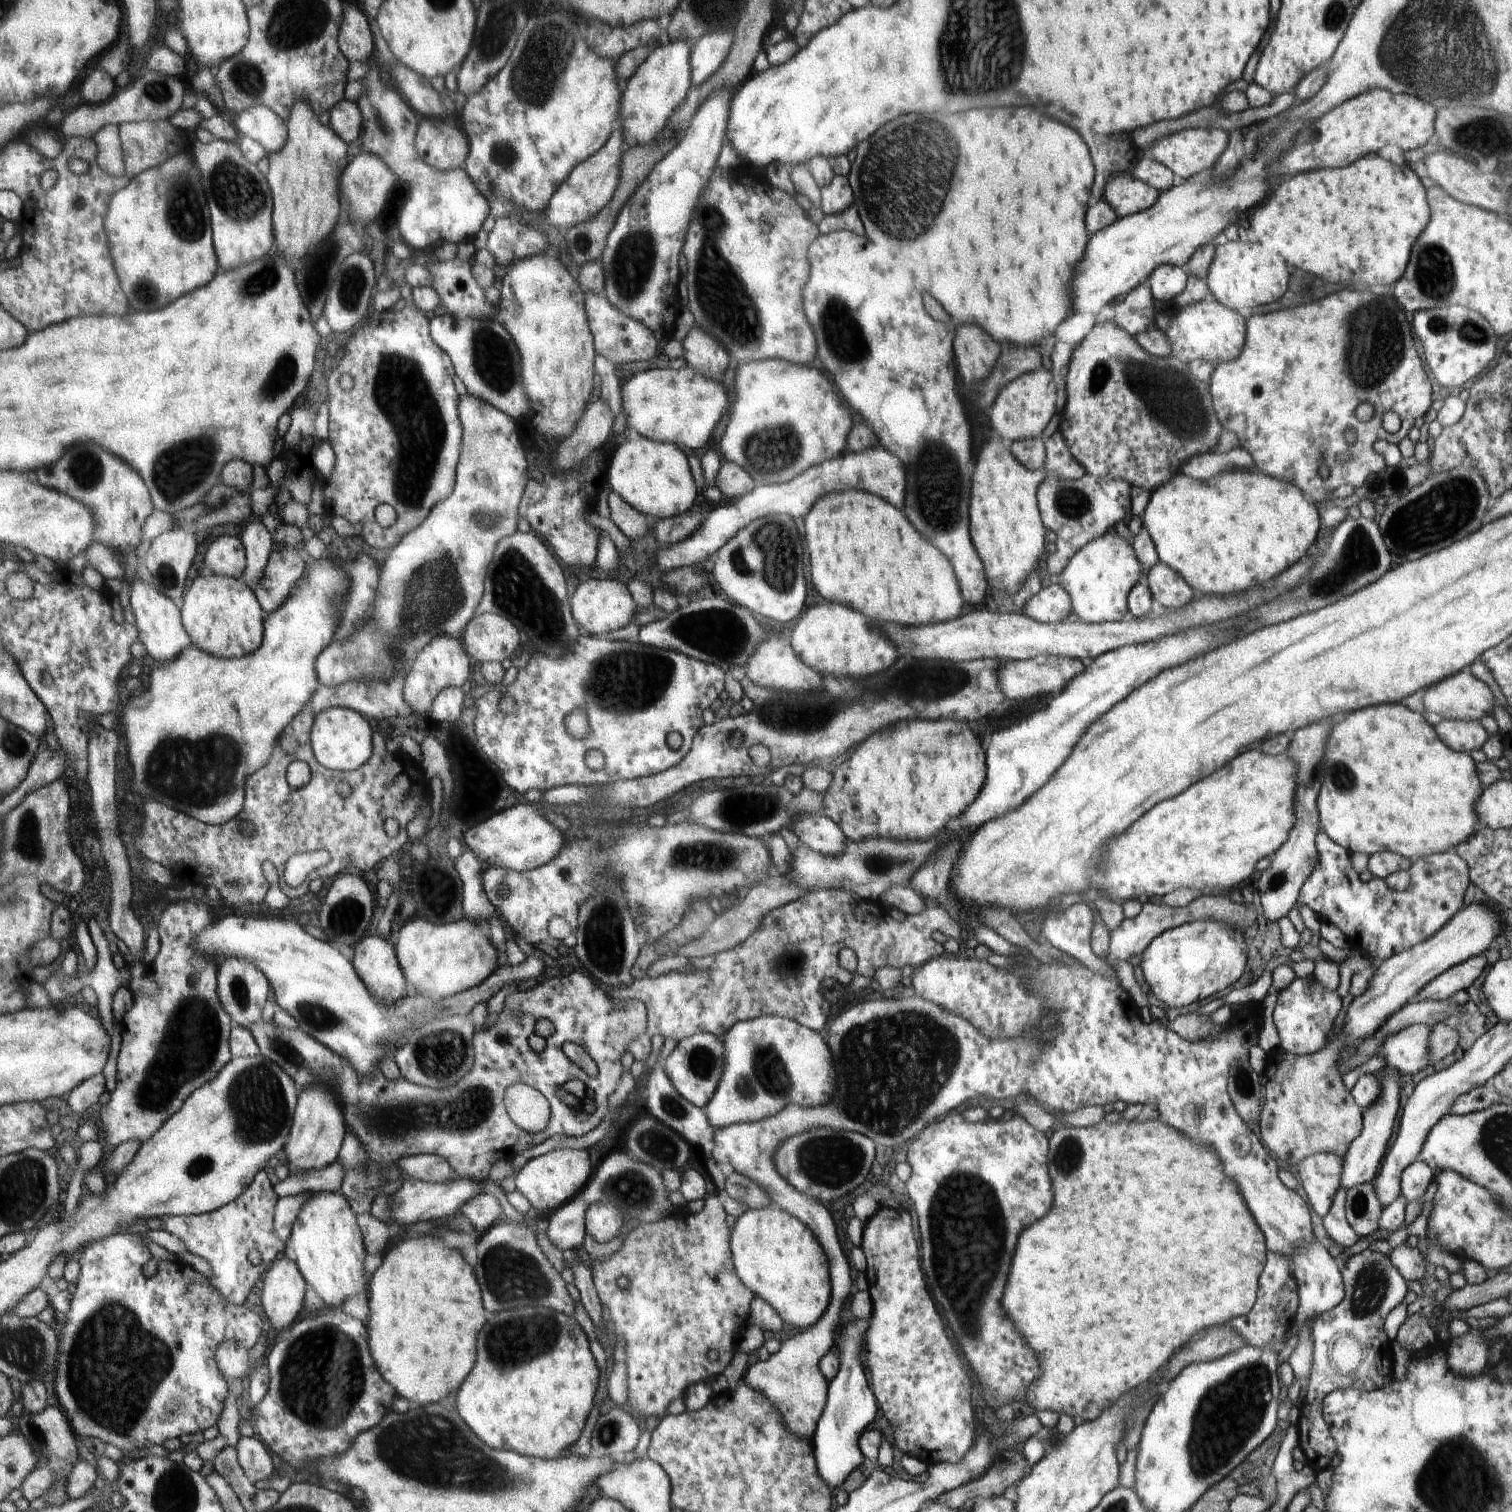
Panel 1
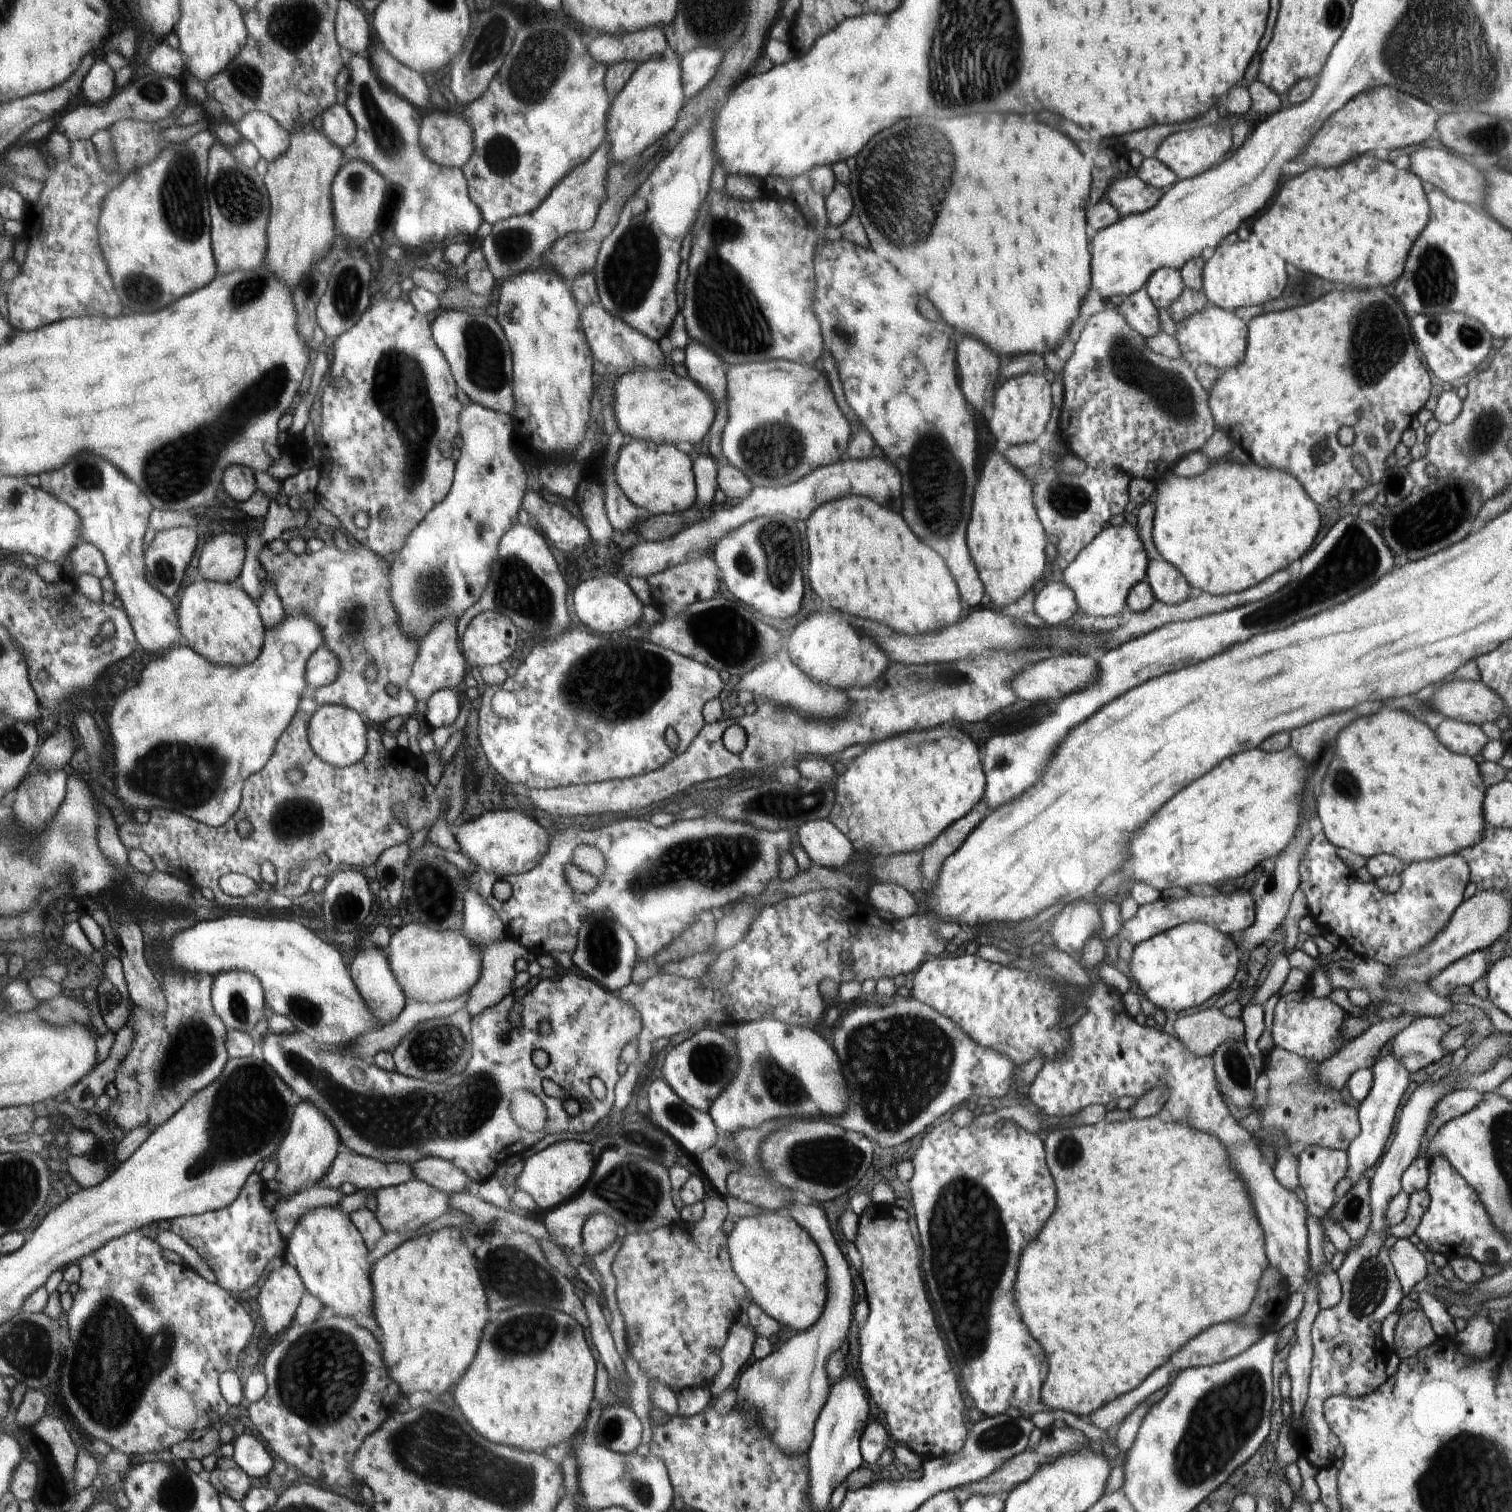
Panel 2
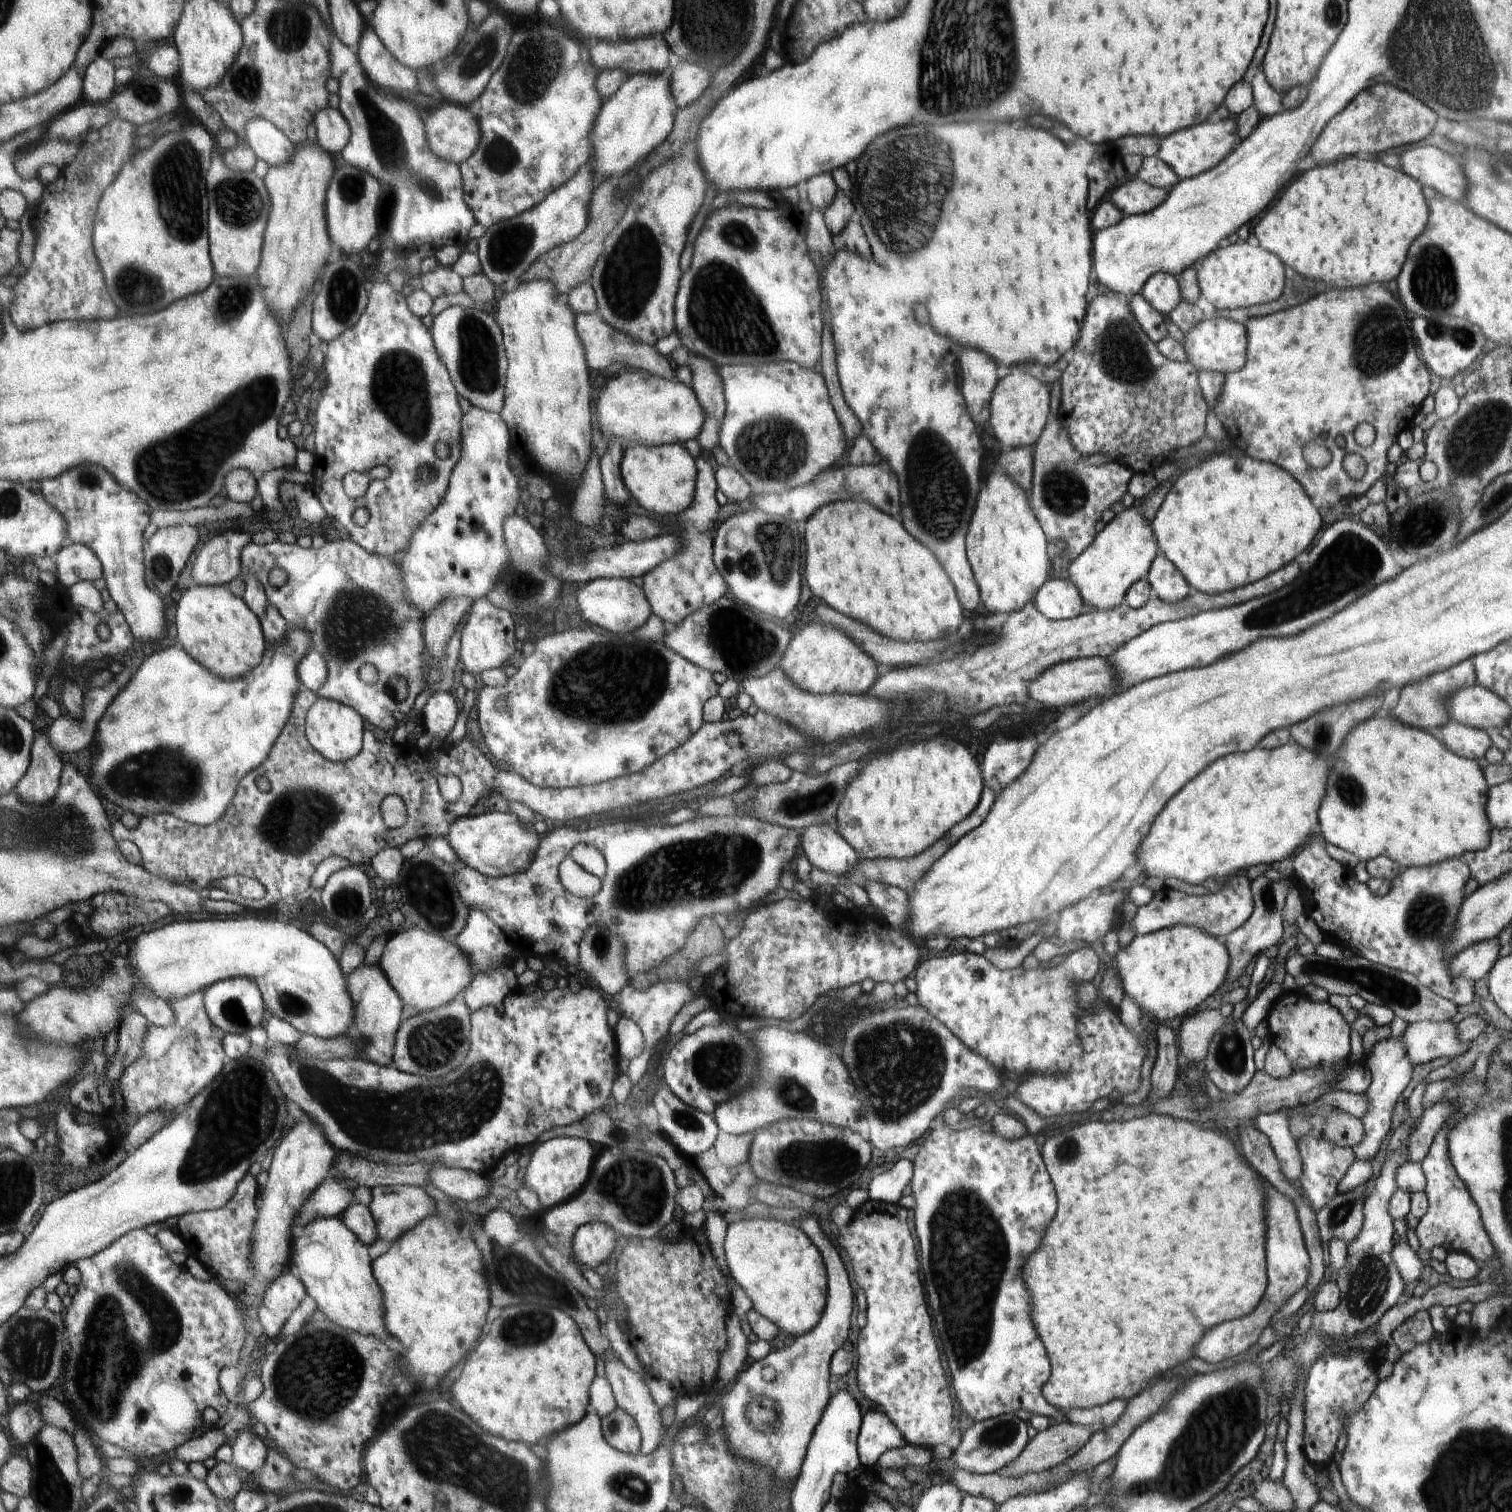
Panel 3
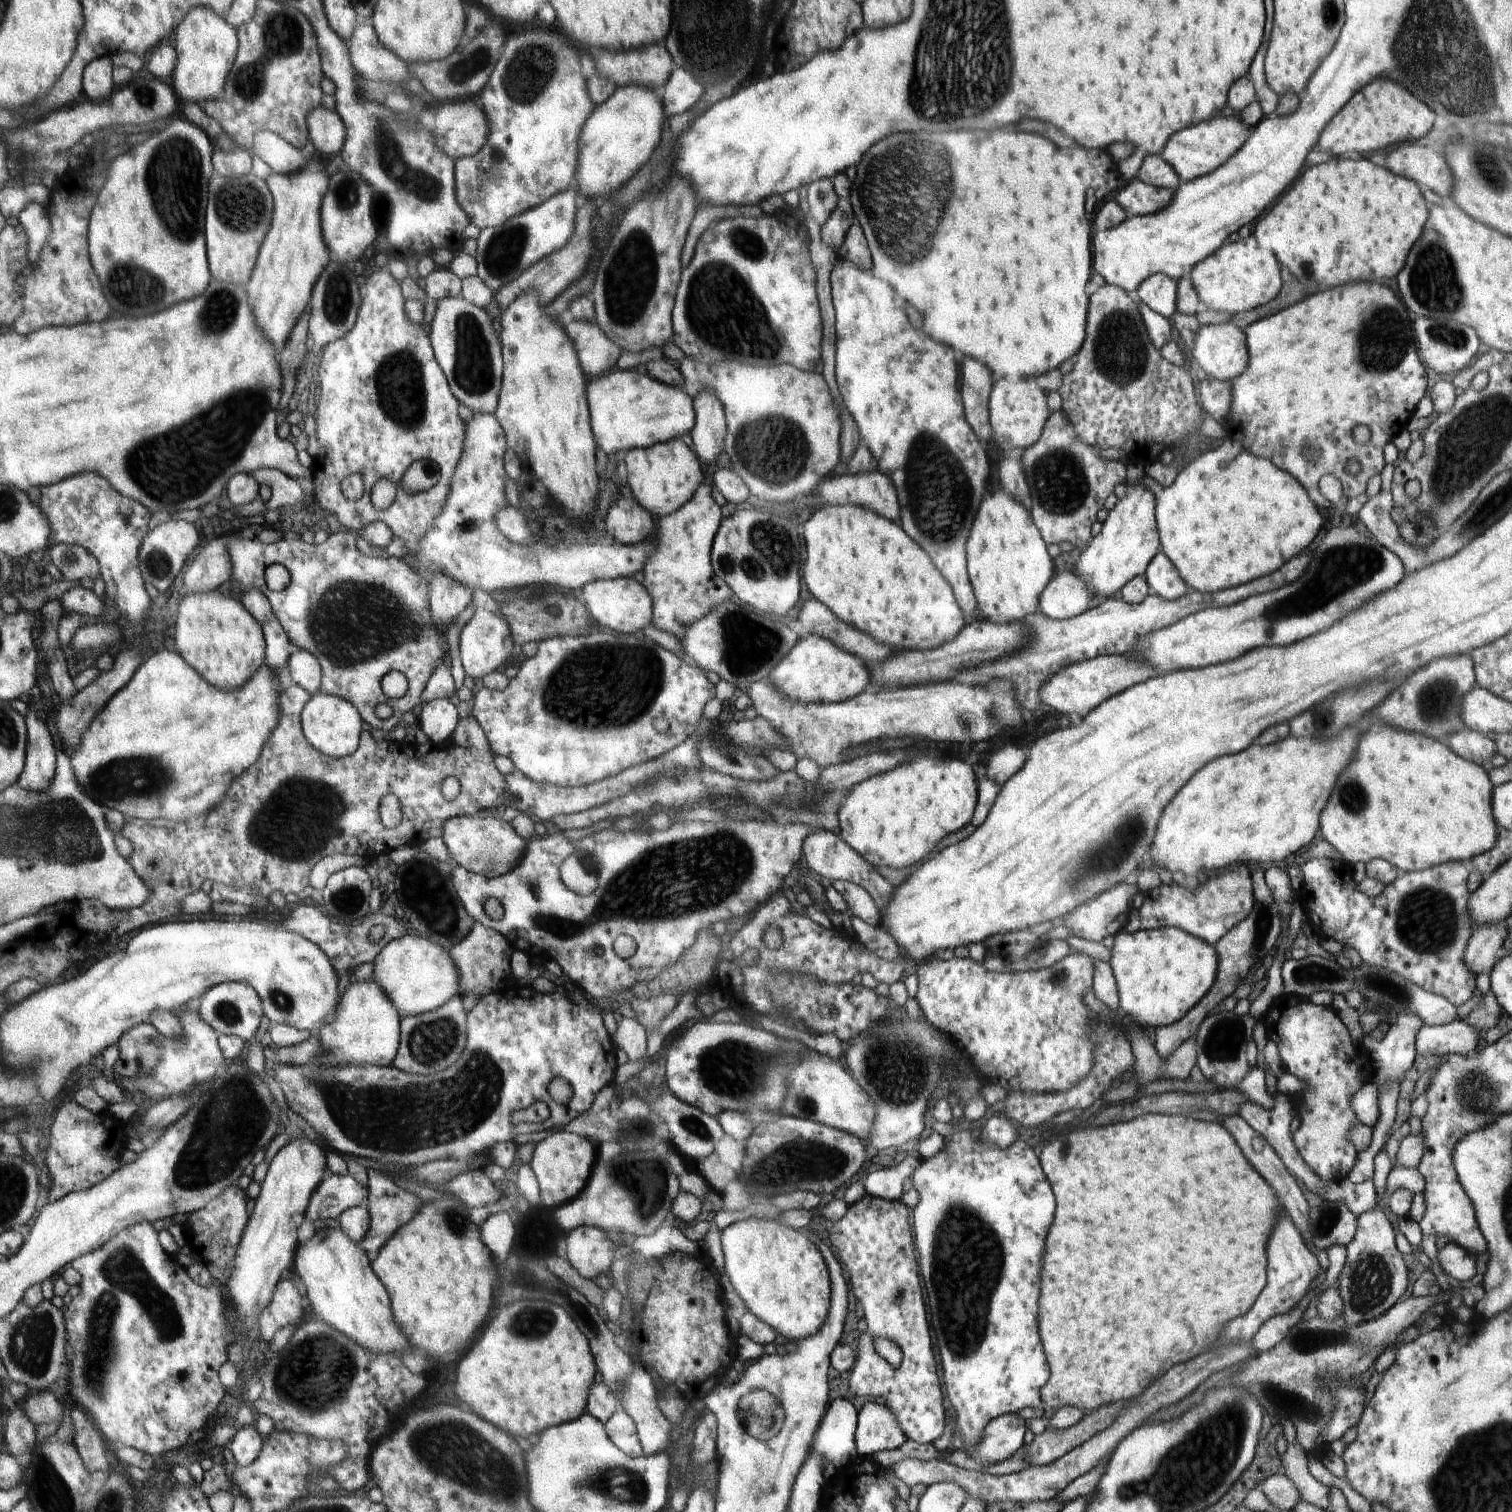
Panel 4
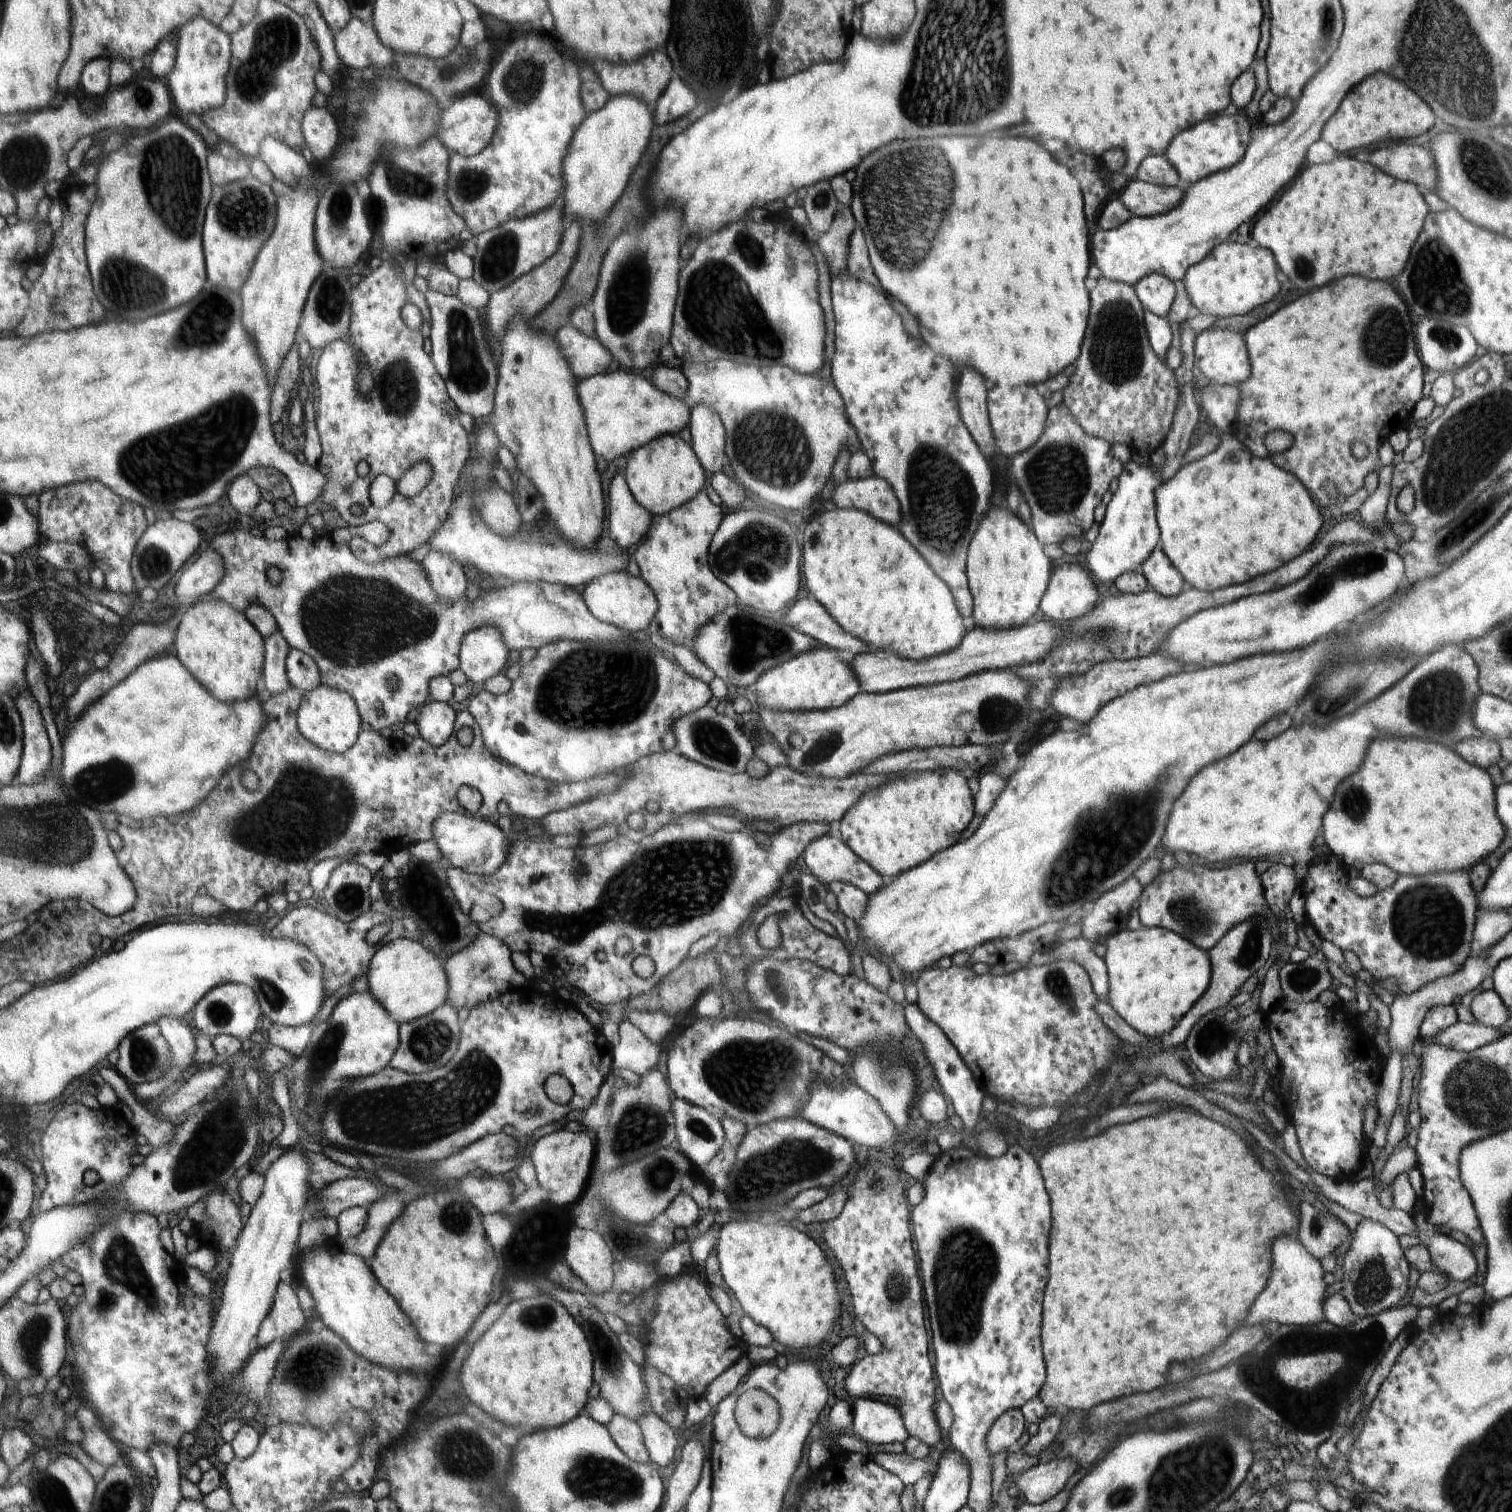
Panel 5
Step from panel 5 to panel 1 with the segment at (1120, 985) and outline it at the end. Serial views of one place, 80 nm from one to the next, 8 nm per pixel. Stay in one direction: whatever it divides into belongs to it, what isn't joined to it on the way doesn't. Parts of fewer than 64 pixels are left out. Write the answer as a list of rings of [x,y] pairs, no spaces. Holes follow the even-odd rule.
[[[1194,921],[1159,934],[1140,955],[1143,980],[1148,982],[1152,994],[1166,1006],[1179,1008],[1192,1002],[1202,1003],[1208,996],[1228,988],[1242,976],[1247,963],[1247,946],[1241,933],[1230,925],[1218,921]]]

